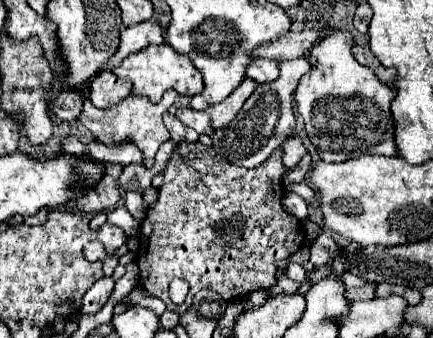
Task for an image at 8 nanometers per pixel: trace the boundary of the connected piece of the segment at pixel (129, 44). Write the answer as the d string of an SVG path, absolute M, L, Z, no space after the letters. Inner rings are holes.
M146 20L134 26L128 26L122 30L120 34L120 48L116 52L116 56L112 56L112 60L108 62L112 68L118 66L128 54L138 52L142 48L146 48L148 44L160 44L164 42L164 28L160 24L156 24L154 20Z

